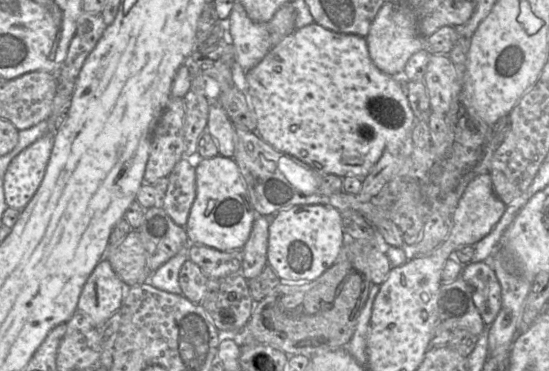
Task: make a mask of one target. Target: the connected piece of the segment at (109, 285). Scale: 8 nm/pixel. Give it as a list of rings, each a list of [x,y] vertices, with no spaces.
[[[104,257],[88,277],[77,310],[85,313],[93,324],[100,325],[120,309],[126,289]]]

